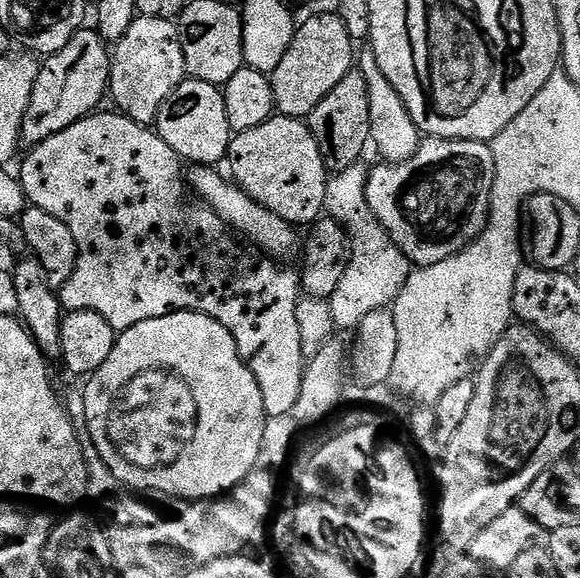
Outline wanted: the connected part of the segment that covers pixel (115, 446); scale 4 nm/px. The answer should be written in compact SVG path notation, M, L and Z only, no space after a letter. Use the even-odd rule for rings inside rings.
M169 313L160 319L148 319L144 323L136 323L136 327L121 330L114 338L112 355L108 355L104 363L100 363L96 372L89 374L87 381L90 382L84 385L82 394L92 443L123 486L132 485L136 491L155 489L156 492L163 493L163 498L166 499L209 501L211 497L220 497L237 487L256 467L256 459L260 459L260 447L264 443L264 431L268 424L264 395L260 395L260 387L252 371L248 371L246 362L238 354L232 335L207 313Z

